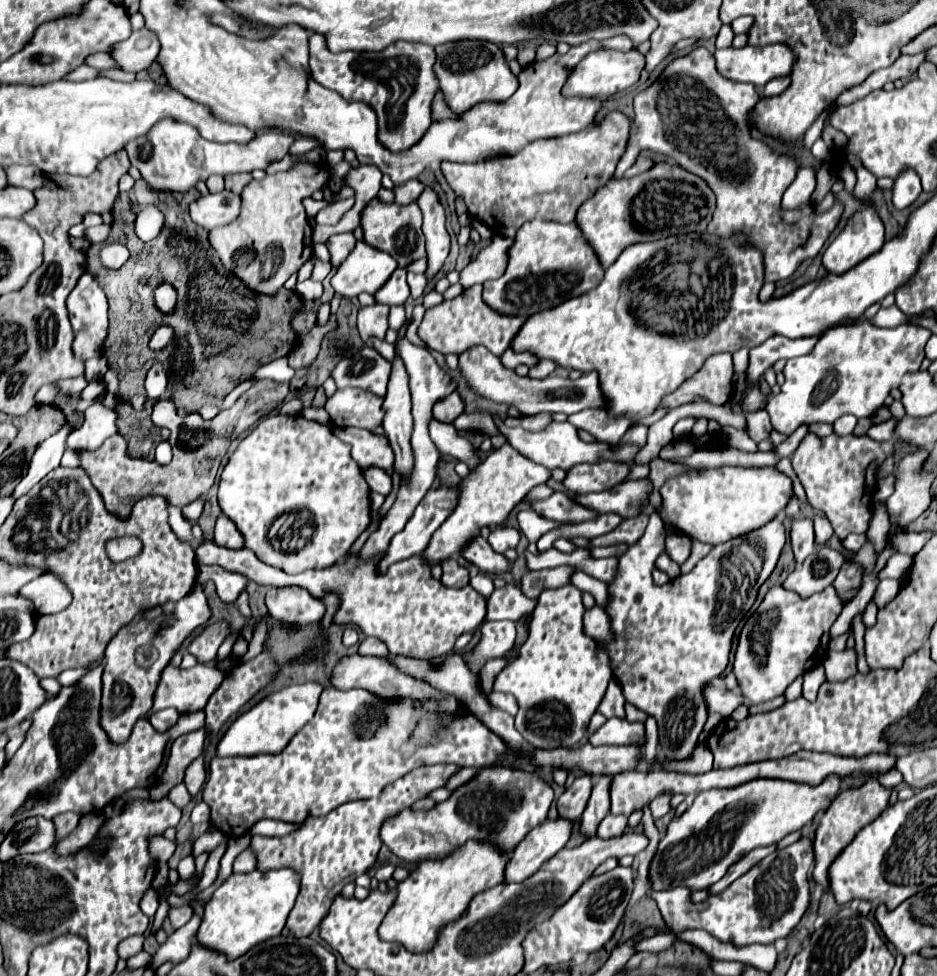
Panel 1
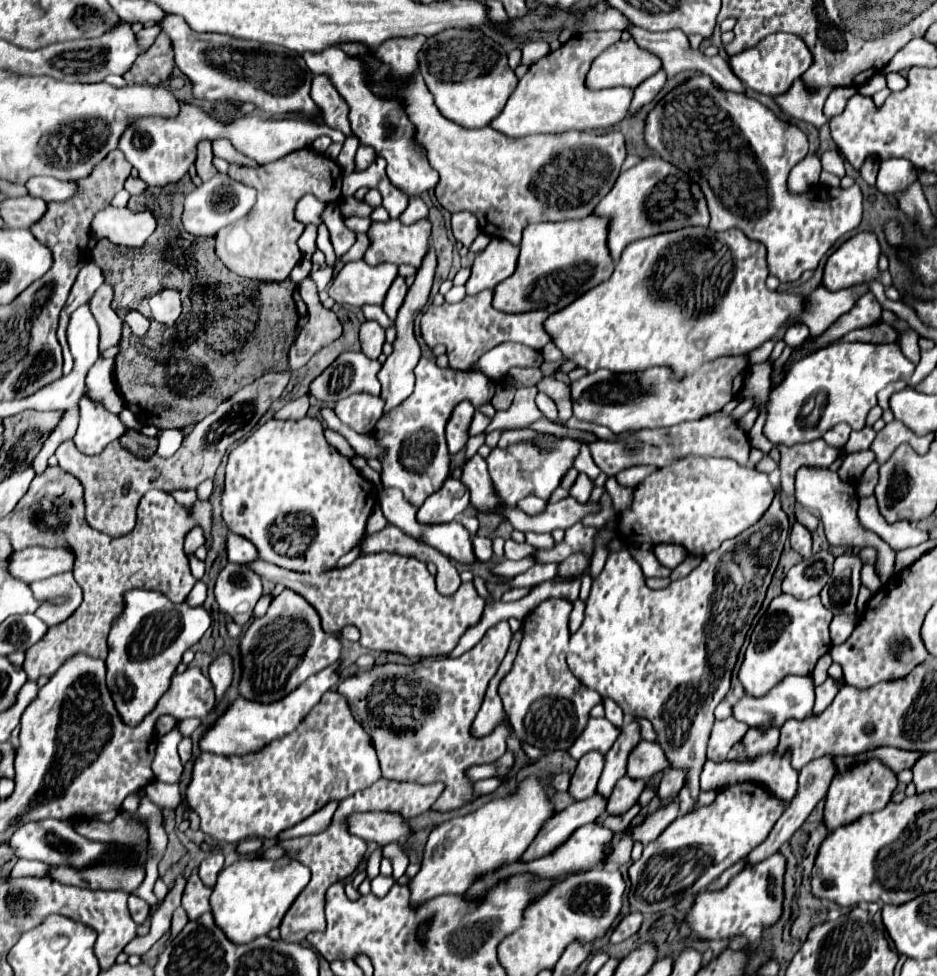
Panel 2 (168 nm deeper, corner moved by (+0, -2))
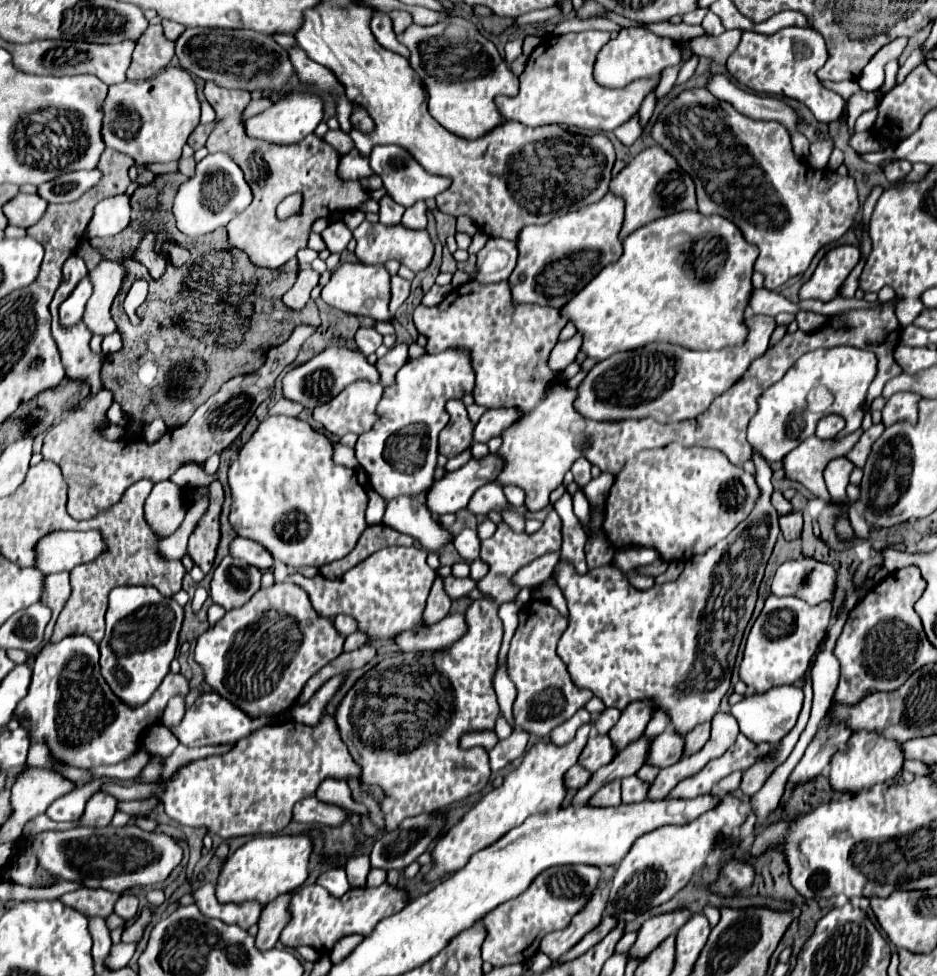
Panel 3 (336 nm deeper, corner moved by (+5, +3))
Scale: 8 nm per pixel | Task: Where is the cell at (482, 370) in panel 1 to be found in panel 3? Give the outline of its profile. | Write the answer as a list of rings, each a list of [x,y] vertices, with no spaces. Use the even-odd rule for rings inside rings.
[[[748,313],[746,323],[750,325],[746,343],[732,349],[686,351],[678,345],[662,343],[608,357],[596,363],[578,385],[574,409],[586,419],[604,423],[646,417],[652,417],[658,423],[676,423],[698,417],[718,395],[730,389],[746,373],[754,359],[766,353],[770,335],[776,327],[774,317]]]

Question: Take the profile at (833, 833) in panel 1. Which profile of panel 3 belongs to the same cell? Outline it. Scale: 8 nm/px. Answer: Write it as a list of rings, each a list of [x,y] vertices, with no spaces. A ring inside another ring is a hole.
[[[856,733],[830,759],[830,787],[834,791],[848,791],[848,793],[866,791],[876,783],[894,779],[894,775],[902,769],[902,761],[904,757],[900,751],[900,743],[886,741],[884,737],[878,737],[874,733]]]

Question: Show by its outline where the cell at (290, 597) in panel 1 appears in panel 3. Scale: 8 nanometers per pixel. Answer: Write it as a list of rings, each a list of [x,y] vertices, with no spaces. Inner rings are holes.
[[[284,581],[268,589],[260,589],[246,605],[230,609],[212,629],[198,637],[194,657],[204,669],[206,683],[222,697],[254,717],[260,717],[262,713],[274,713],[276,717],[296,703],[302,687],[314,673],[318,673],[326,663],[342,653],[344,637],[334,631],[336,629],[330,619],[316,615],[306,591],[290,581]]]

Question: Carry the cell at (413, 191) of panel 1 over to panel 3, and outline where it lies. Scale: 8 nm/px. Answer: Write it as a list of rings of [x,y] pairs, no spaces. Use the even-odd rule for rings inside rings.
[[[416,201],[412,207],[408,207],[402,217],[402,225],[408,229],[426,229],[426,203]]]

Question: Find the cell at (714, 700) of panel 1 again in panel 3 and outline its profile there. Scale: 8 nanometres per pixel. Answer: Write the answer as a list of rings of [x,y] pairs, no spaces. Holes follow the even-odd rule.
[[[776,685],[766,693],[754,693],[754,695],[744,695],[742,701],[738,701],[732,707],[732,715],[738,719],[740,731],[754,743],[772,743],[780,741],[794,725],[798,719],[798,713],[802,709],[804,693],[796,685]]]

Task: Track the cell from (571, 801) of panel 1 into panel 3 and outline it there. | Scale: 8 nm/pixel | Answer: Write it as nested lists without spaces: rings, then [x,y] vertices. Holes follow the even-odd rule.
[[[592,735],[580,753],[578,765],[582,765],[586,771],[594,773],[602,765],[610,763],[610,759],[614,759],[614,747],[612,747],[610,737],[608,735]]]

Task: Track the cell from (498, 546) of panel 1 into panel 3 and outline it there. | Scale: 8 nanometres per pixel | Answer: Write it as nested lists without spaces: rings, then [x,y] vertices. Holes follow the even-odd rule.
[[[464,529],[460,535],[454,537],[454,547],[464,561],[476,561],[480,555],[480,537],[474,529]]]

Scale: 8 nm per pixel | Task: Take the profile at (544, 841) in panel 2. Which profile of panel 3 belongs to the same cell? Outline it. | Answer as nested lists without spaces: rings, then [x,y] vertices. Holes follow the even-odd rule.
[[[640,737],[636,743],[628,745],[628,749],[624,749],[622,753],[618,753],[608,765],[600,767],[590,781],[578,789],[578,793],[572,797],[572,805],[586,805],[590,801],[590,797],[606,783],[614,781],[614,779],[624,779],[634,775],[642,765],[644,765],[644,757],[646,757],[646,749],[648,749],[650,739]]]

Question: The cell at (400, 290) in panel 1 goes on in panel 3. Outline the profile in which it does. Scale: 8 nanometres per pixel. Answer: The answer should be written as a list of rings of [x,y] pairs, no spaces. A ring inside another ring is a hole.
[[[394,275],[392,277],[392,299],[390,299],[390,315],[392,317],[396,315],[398,307],[406,301],[408,293],[410,293],[410,281],[402,279],[400,275]]]

